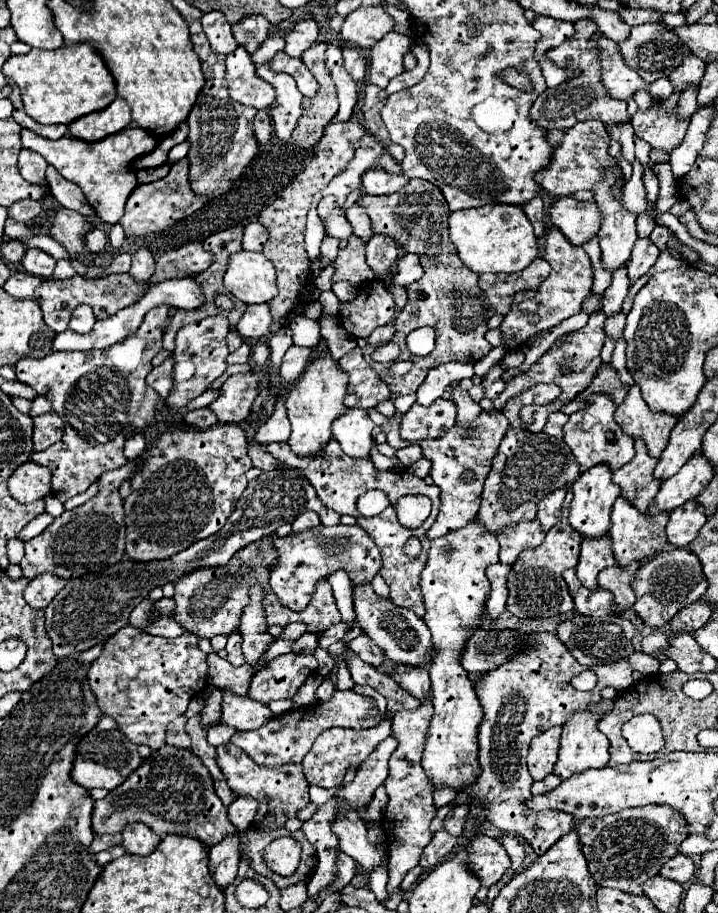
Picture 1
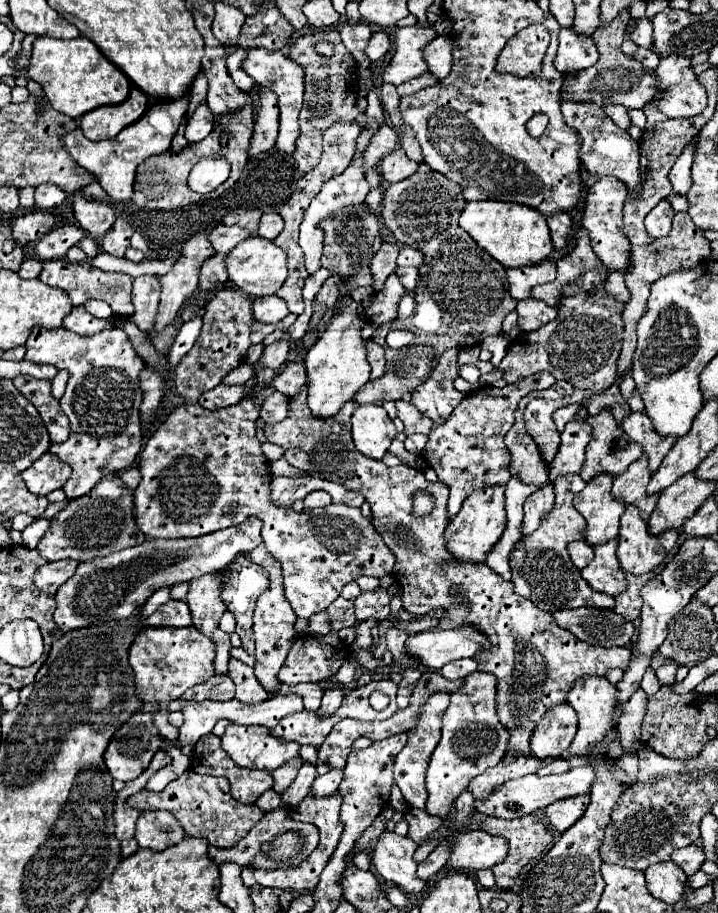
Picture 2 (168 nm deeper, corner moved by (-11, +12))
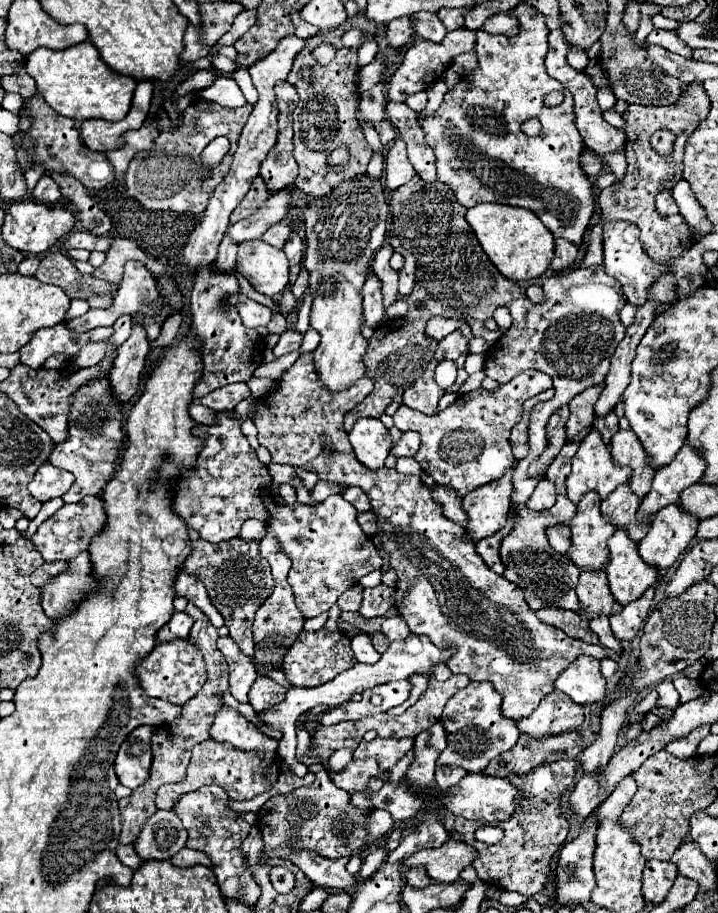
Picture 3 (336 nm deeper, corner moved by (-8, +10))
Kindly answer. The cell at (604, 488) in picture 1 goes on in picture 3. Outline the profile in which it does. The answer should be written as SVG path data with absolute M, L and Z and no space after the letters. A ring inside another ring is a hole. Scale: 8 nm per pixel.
M586 492L582 496L582 500L578 502L578 512L570 524L570 530L572 530L572 552L568 552L568 556L572 558L572 562L578 564L582 570L602 570L610 556L608 540L616 532L616 528L612 528L610 518L606 520L604 514L600 512L598 492Z

